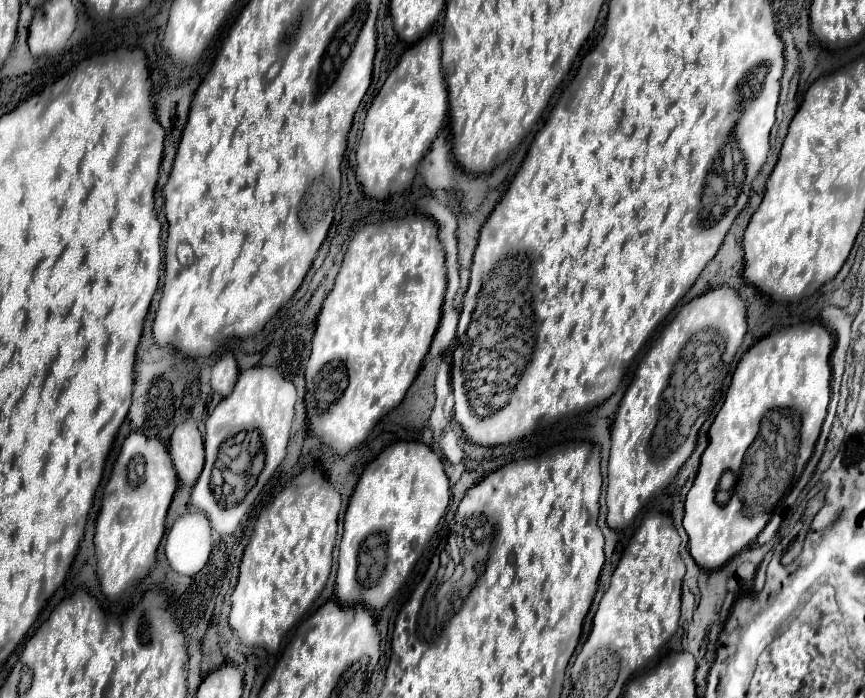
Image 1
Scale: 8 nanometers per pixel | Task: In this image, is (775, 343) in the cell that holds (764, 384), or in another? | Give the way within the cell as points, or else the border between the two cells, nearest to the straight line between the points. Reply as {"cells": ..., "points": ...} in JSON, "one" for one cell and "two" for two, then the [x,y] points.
{"cells":"one","points":[[762,382]]}

